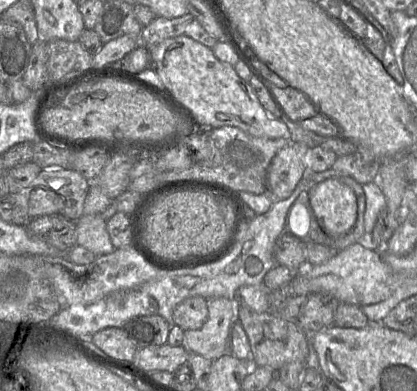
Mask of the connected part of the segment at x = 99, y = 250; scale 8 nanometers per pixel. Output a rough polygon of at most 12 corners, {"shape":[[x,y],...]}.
{"shape":[[102,217],[76,221],[76,244],[96,256],[112,253]]}

